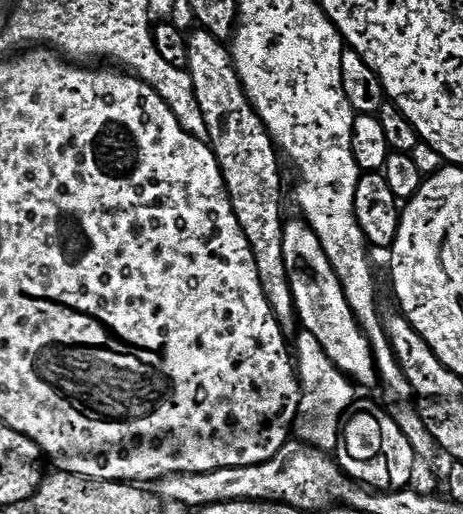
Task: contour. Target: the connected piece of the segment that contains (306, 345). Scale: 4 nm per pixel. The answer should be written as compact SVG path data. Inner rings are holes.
M302 331L297 334L296 340L296 372L300 378L302 394L296 422L297 440L316 449L337 450L343 420L356 401L355 382L339 369L338 364L324 351L324 347L320 347L316 335Z

